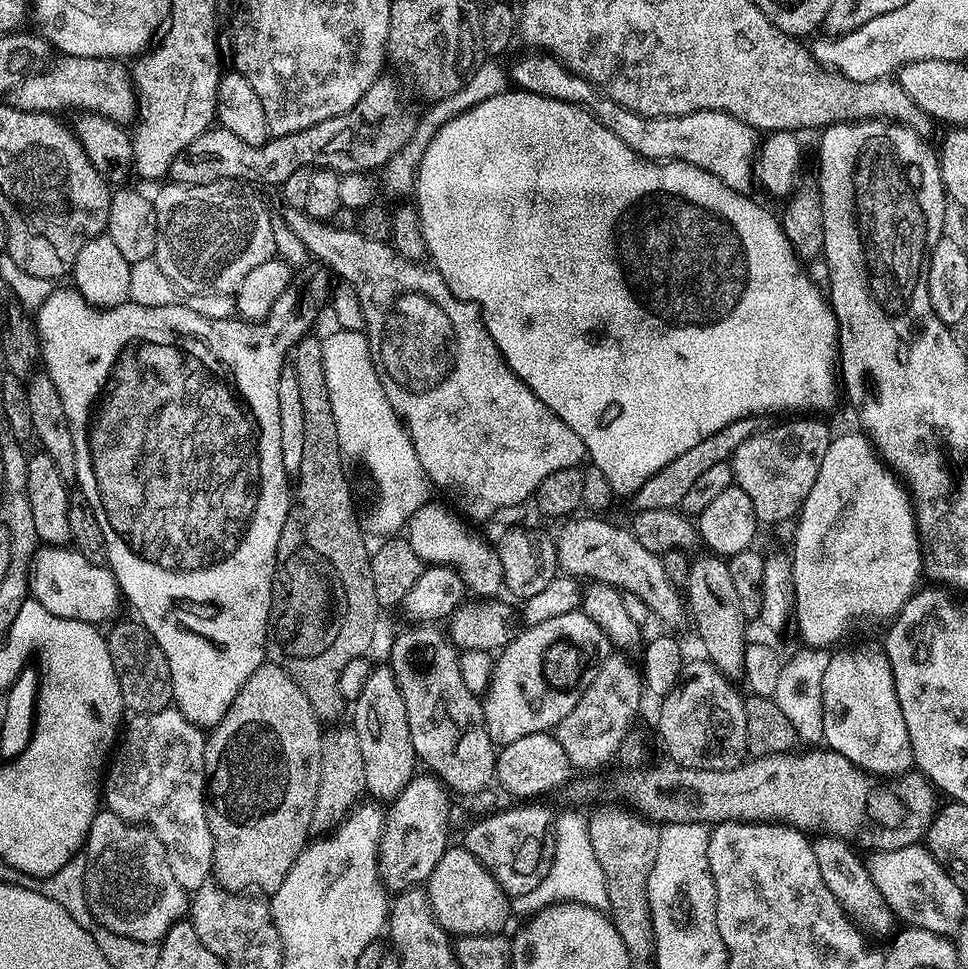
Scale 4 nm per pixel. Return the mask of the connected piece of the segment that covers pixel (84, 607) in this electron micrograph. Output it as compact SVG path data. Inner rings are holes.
M40 546L31 560L30 575L30 596L50 614L58 614L58 618L70 618L78 622L87 624L103 625L103 620L111 621L112 615L116 612L116 599L121 599L122 593L116 587L116 578L103 563L95 564L96 560L89 558L84 552L77 550L72 546L62 548L53 548L51 546Z

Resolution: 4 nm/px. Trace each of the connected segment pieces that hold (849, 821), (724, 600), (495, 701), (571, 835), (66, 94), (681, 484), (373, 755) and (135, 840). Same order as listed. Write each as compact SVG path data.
M800 750L790 752L776 752L772 755L757 756L745 759L744 763L738 765L734 770L690 770L689 768L678 767L668 762L668 824L707 824L715 826L729 822L743 822L745 824L786 824L790 828L796 828L805 834L823 834L826 836L836 836L840 840L847 840L861 849L868 848L872 852L885 852L886 850L902 850L902 846L921 843L928 835L928 827L932 825L932 817L938 811L936 804L937 789L919 771L909 770L895 778L885 782L877 778L873 773L858 767L850 758L831 750L816 752L820 750L804 750L808 752L800 753Z
M704 554L701 560L693 559L689 563L686 612L692 615L696 636L704 647L703 659L711 661L728 680L739 681L743 677L749 641L744 640L746 621L738 606L738 593L734 591L734 581L730 579L727 559L715 554Z
M582 610L529 624L523 630L525 632L517 631L505 648L499 649L492 665L491 680L482 696L485 728L496 746L518 742L518 738L526 738L526 734L555 729L578 704L590 682L594 681L604 657L610 652L606 634L602 634L602 630L598 630L598 626L594 626Z
M564 812L561 816L559 813L555 817L552 826L554 854L550 862L550 870L542 878L542 882L538 882L538 886L534 886L534 890L511 897L510 912L513 917L531 918L547 904L557 902L585 904L599 909L605 907L608 898L606 882L602 874L602 866L598 866L598 858L594 858L594 846L590 842L588 825L589 821L583 820L576 812Z
M57 55L43 70L37 70L10 92L13 108L22 112L46 112L61 114L73 108L80 114L102 116L124 126L138 112L138 95L132 81L132 73L123 68L116 58L86 58L85 56Z
M749 418L730 422L730 426L722 426L718 434L710 434L710 438L703 438L702 442L687 450L684 454L679 454L672 462L667 462L660 470L635 492L630 503L636 510L666 510L679 509L683 495L690 490L690 485L703 474L709 466L714 466L718 462L728 460L732 452L757 431L758 424L755 419Z
M373 667L366 686L362 686L362 694L358 694L352 708L352 729L358 738L362 760L366 765L365 791L369 797L391 802L400 796L401 790L412 780L416 774L414 766L418 764L410 736L406 706L402 702L402 694L398 690L396 675L392 673L391 667Z
M115 810L97 811L82 849L84 900L90 914L106 930L122 938L156 944L190 908L189 893L178 886L168 865L168 851L152 829L130 824Z

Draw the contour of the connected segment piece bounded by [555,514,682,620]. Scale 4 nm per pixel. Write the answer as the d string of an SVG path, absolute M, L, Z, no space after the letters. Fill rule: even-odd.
M584 514L565 523L569 524L561 530L560 536L555 537L556 563L559 571L588 582L613 584L624 592L638 594L638 598L646 602L653 617L661 616L664 620L676 620L680 612L682 616L682 598L678 590L670 586L666 574L662 571L663 559L659 555L649 555L627 527L619 528L618 525L604 519L608 518Z

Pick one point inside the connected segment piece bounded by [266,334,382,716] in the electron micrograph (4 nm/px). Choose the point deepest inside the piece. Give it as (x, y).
(324, 612)

